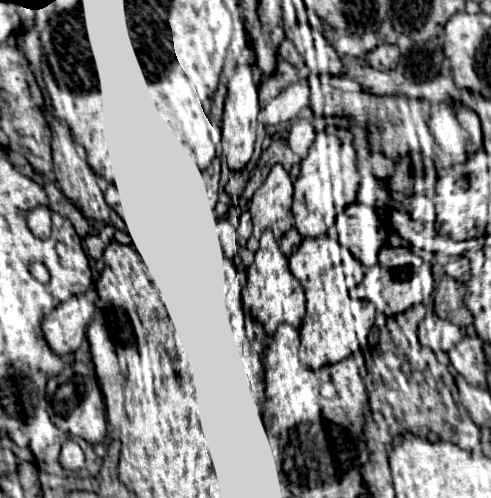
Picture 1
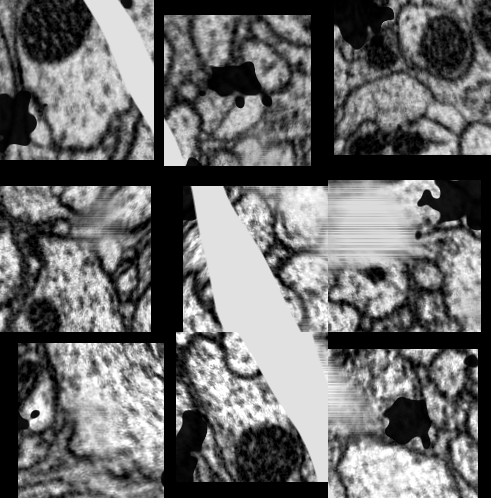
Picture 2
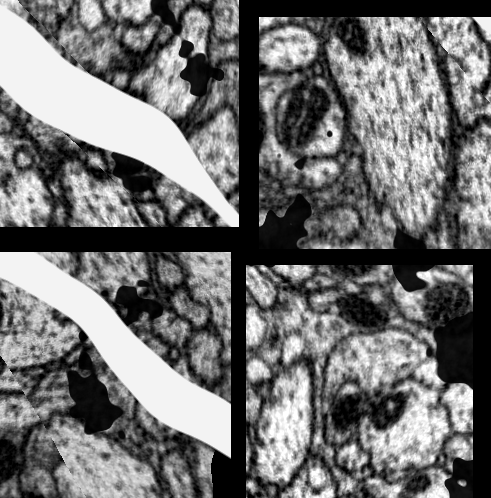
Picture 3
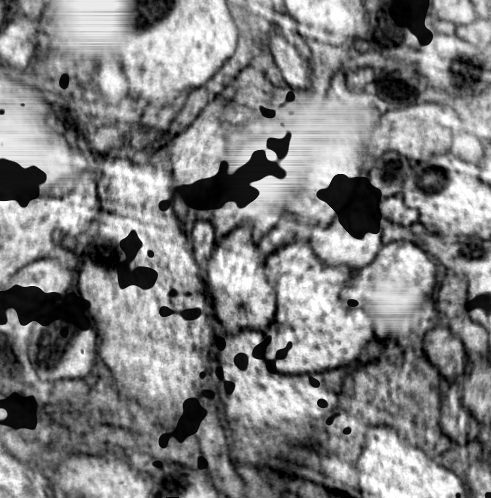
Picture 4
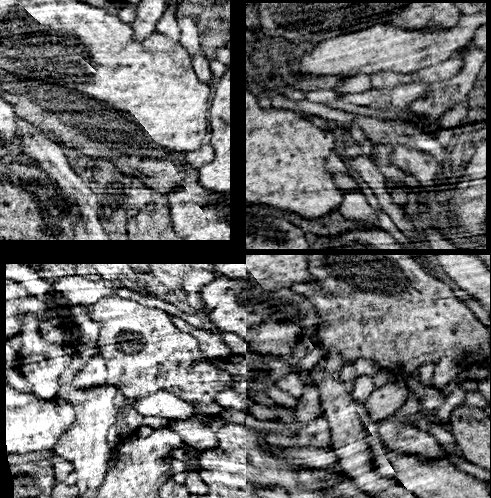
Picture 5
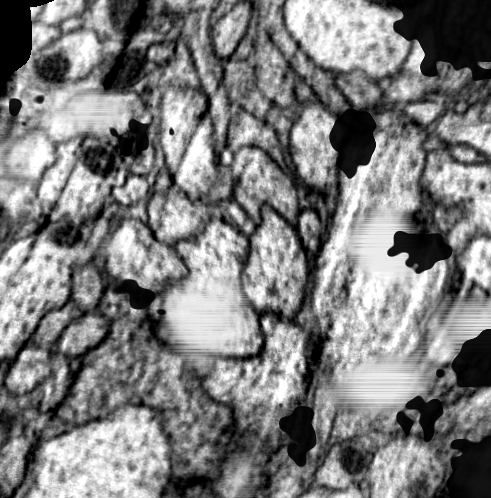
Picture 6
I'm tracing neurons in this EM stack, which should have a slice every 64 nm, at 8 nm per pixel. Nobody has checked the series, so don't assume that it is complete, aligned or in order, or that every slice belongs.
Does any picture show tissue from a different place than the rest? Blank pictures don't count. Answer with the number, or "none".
5

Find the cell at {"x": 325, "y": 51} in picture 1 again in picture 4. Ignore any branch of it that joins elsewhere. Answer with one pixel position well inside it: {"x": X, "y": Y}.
{"x": 295, "y": 69}

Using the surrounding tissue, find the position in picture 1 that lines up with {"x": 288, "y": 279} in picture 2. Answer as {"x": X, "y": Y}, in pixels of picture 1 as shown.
{"x": 296, "y": 264}

